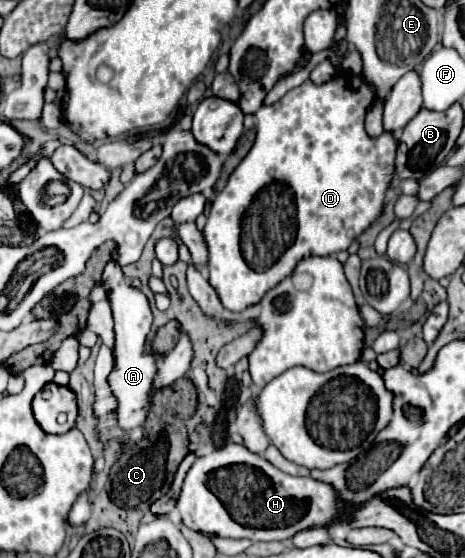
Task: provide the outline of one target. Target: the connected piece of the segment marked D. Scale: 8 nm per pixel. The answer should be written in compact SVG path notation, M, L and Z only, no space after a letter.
M336 74L330 82L320 86L306 80L304 84L288 90L278 102L262 106L254 114L256 142L232 172L226 188L214 198L204 226L204 240L210 250L210 286L216 290L222 306L230 312L240 314L258 304L270 288L294 272L302 258L312 254L328 256L348 250L350 242L360 236L382 212L384 196L394 174L396 140L392 134L382 134L376 140L366 134L364 118L372 102L374 88L370 88L362 76Z

